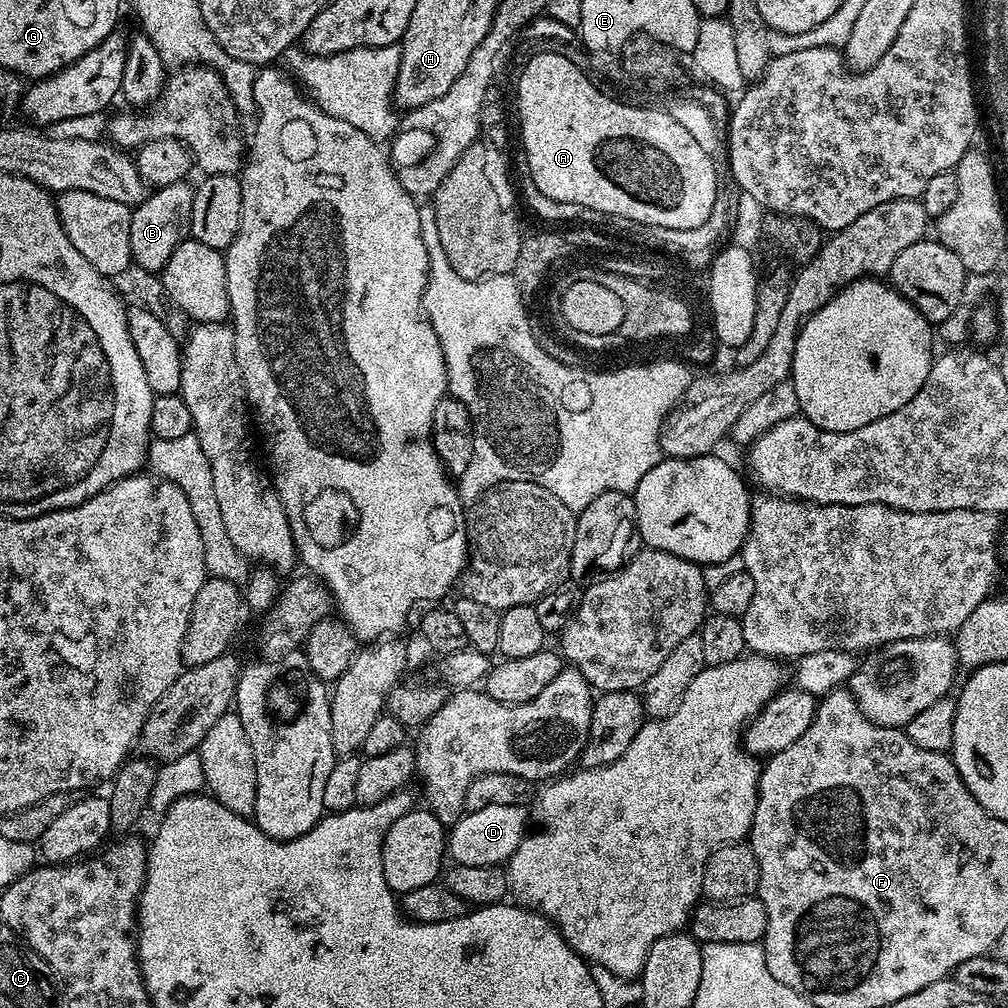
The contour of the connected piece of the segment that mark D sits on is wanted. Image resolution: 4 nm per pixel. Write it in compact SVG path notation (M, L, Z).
M485 806L482 810L464 812L447 833L446 852L461 868L500 866L518 850L529 828L530 812L524 806Z

